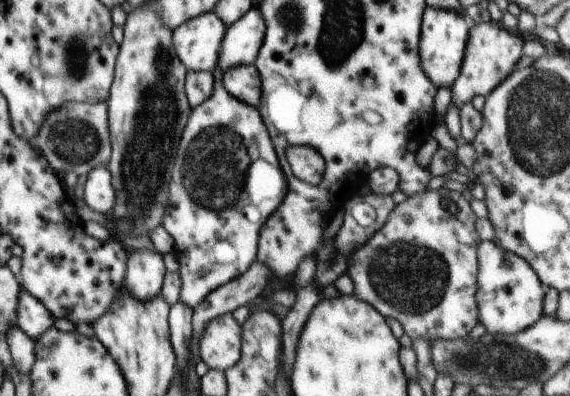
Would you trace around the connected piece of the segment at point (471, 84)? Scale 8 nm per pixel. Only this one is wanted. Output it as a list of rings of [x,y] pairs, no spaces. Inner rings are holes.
[[[493,20],[472,24],[461,73],[451,87],[451,101],[457,109],[461,109],[465,103],[471,103],[473,97],[477,95],[484,97],[489,95],[515,71],[516,64],[524,54],[522,50],[524,41],[521,38],[520,33],[511,33],[501,23],[495,23]]]

